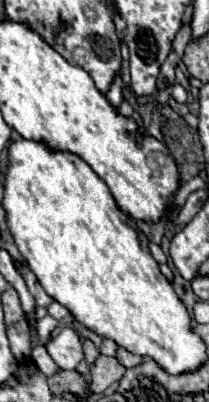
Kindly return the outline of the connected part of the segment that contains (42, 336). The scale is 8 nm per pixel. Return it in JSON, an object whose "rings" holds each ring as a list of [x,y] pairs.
{"rings":[[[45,316],[45,318],[41,318],[39,322],[37,322],[37,326],[35,328],[31,328],[31,342],[33,342],[33,346],[35,344],[47,344],[47,338],[49,338],[49,334],[51,334],[51,330],[57,326],[59,322],[53,318],[53,316]]]}

